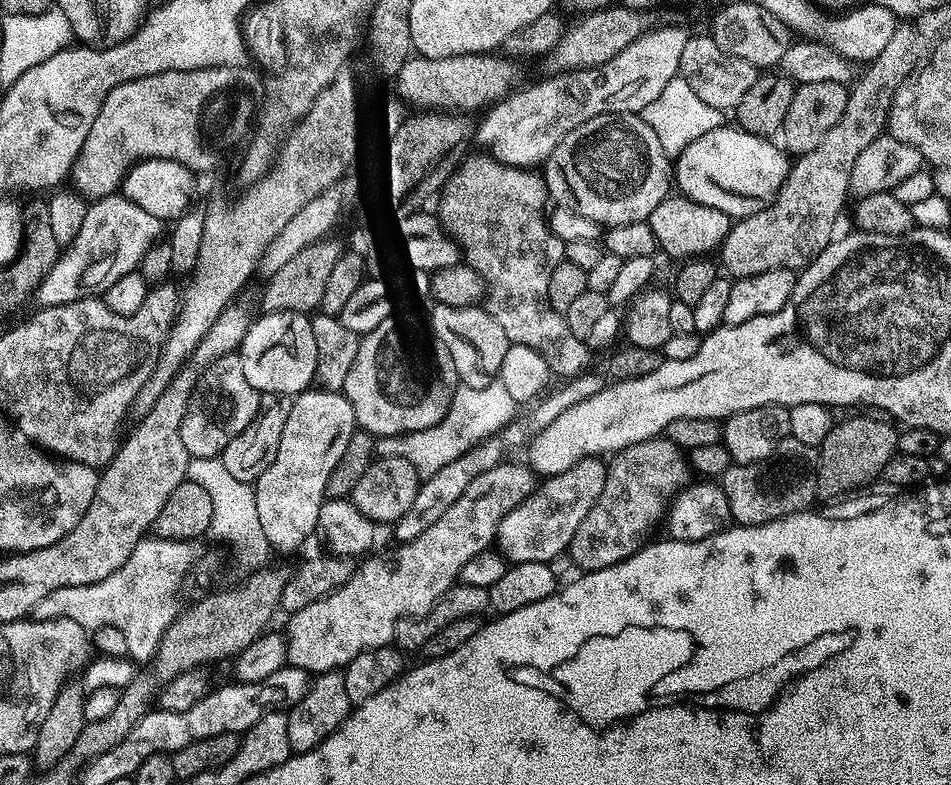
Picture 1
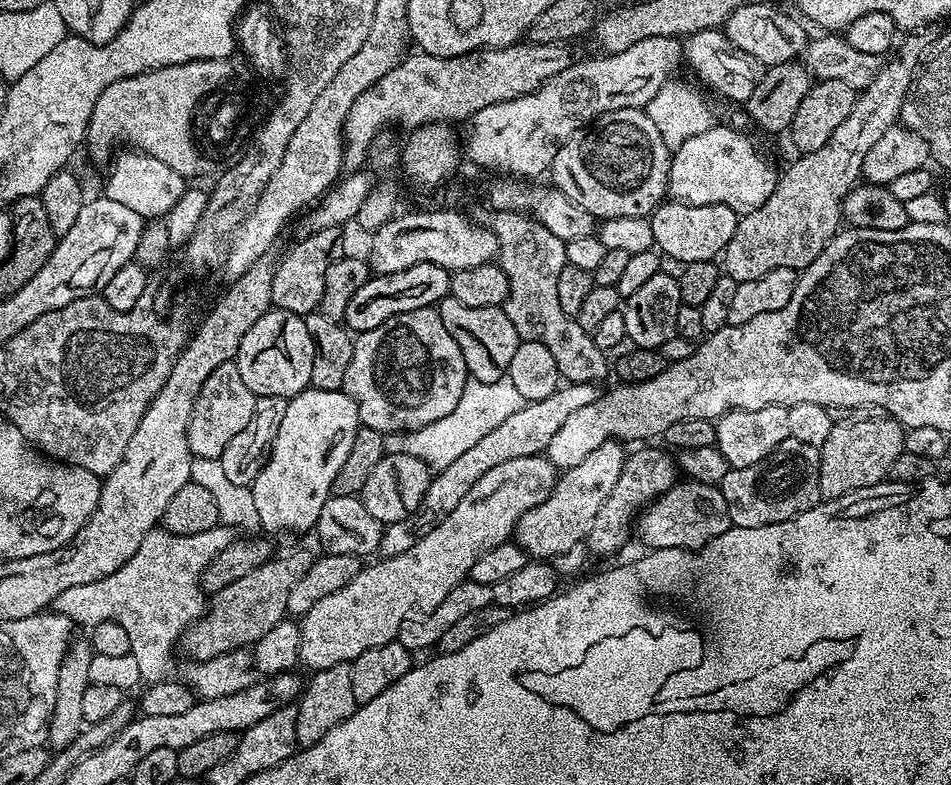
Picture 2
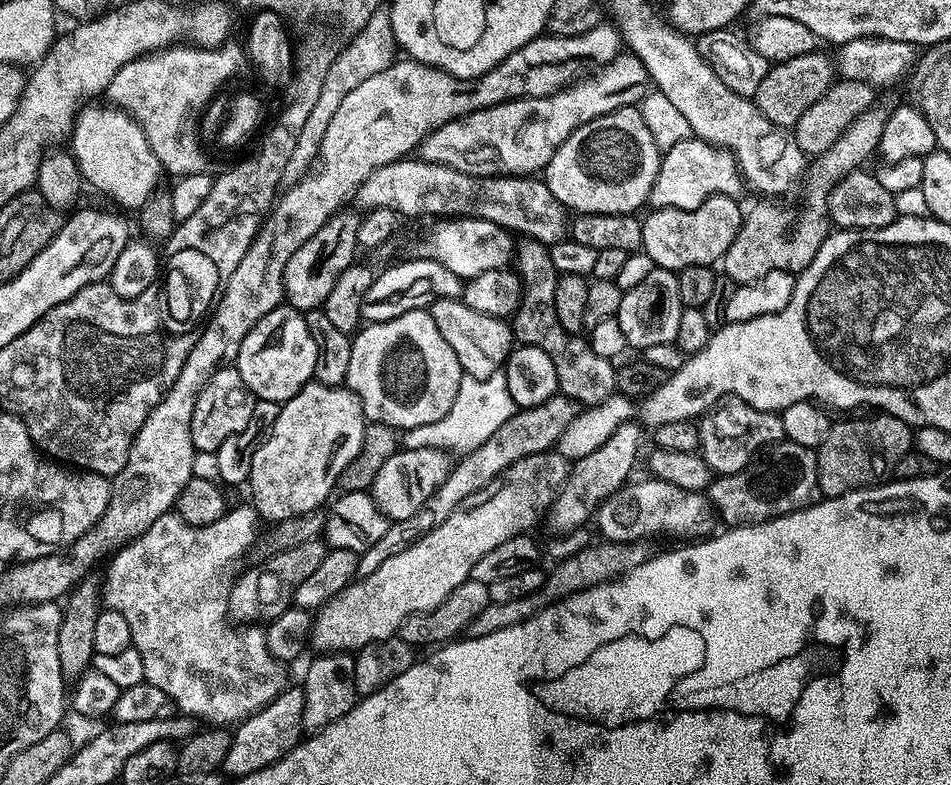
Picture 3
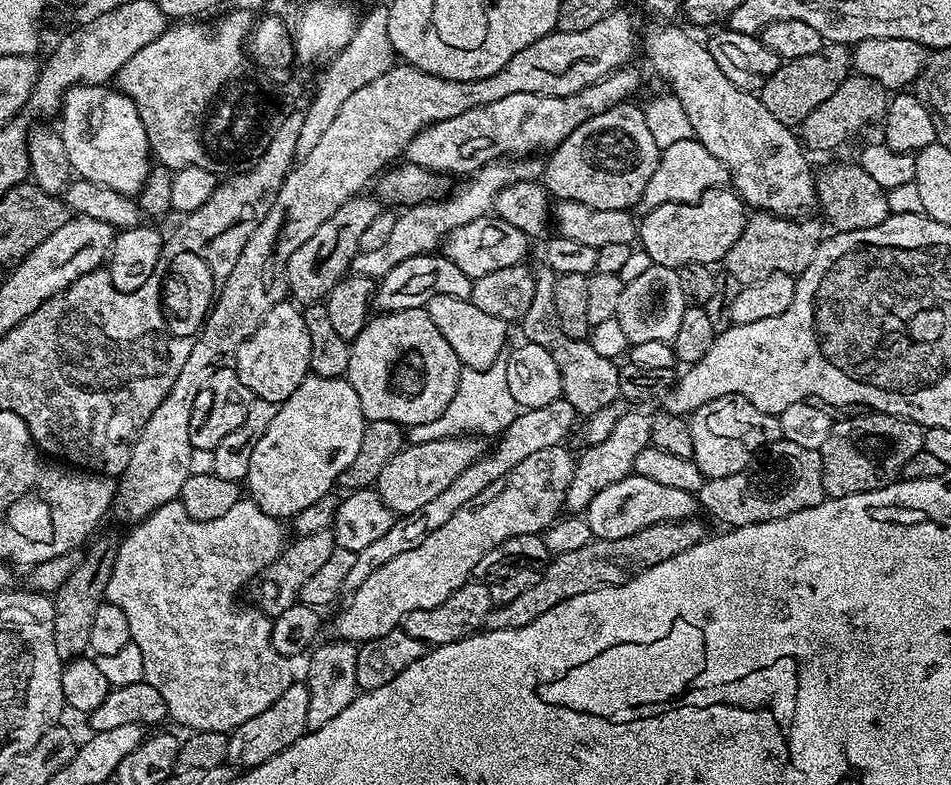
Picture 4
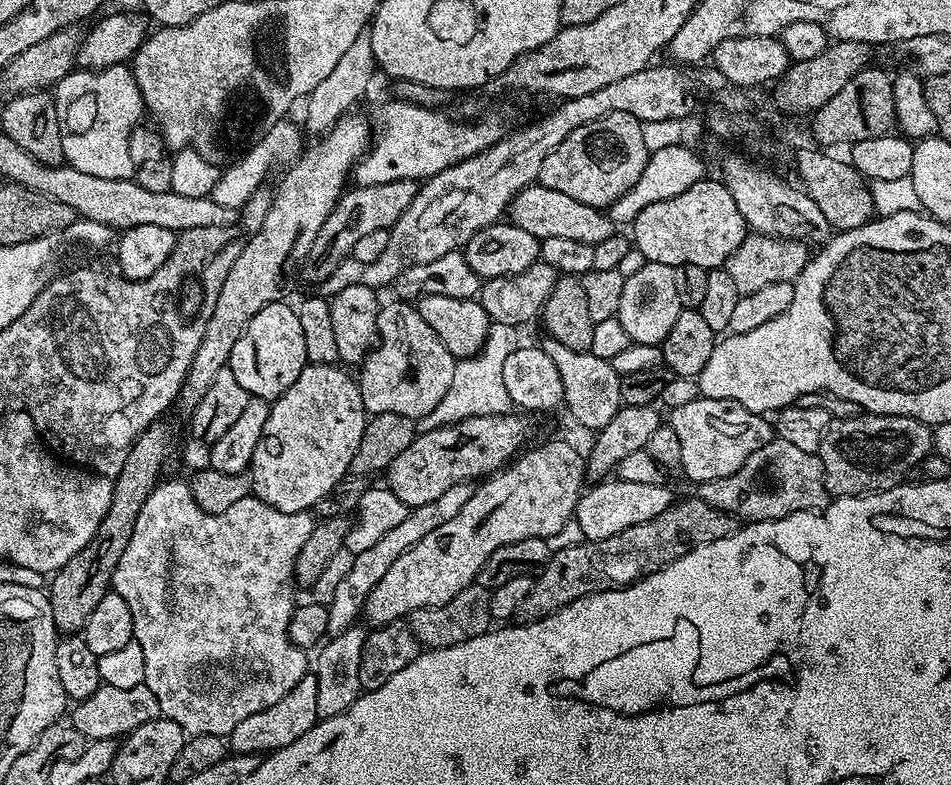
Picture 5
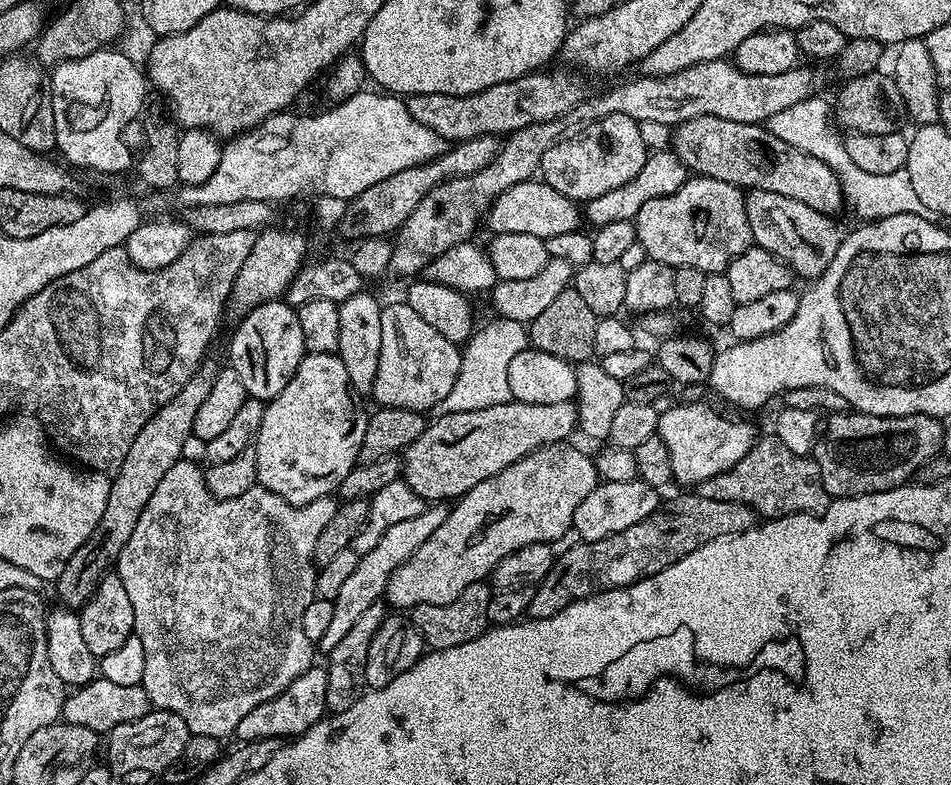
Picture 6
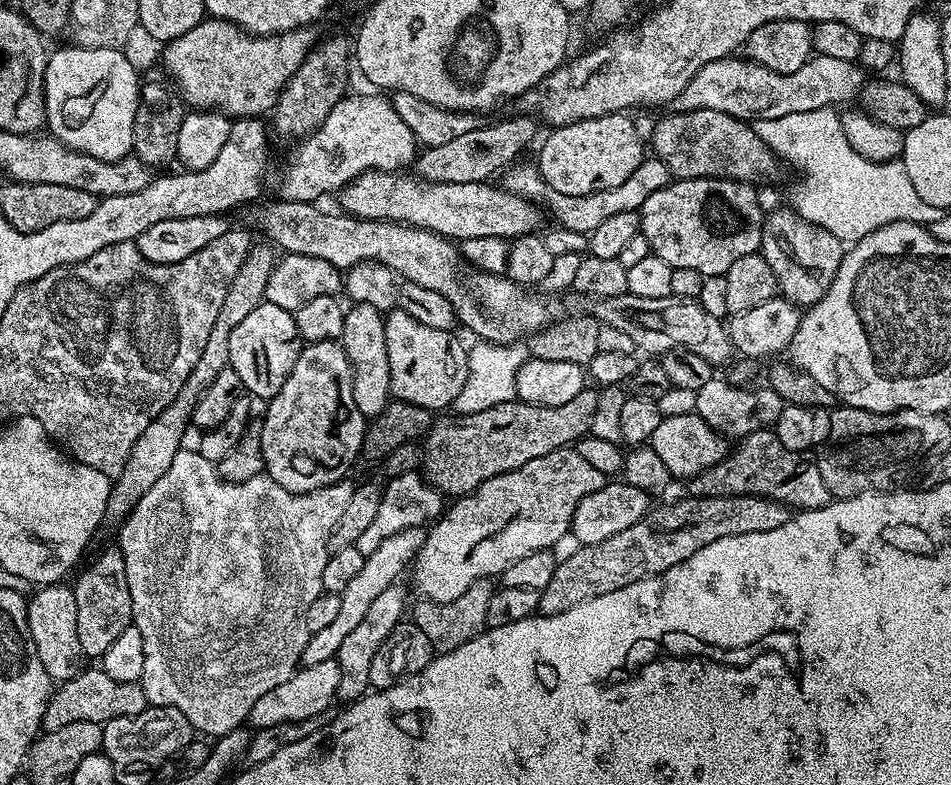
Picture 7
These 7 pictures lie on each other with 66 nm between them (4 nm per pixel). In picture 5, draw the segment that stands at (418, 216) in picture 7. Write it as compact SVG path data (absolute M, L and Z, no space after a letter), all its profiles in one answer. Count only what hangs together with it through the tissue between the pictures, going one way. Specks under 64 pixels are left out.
M539 182L522 189L512 199L510 205L510 222L522 230L527 230L529 234L534 234L541 241L546 238L571 238L578 242L597 244L598 242L606 242L606 238L615 236L618 232L618 225L610 219L605 209L586 206L586 202L578 202L578 198L569 198L567 194L561 194L559 190L550 190L545 184Z

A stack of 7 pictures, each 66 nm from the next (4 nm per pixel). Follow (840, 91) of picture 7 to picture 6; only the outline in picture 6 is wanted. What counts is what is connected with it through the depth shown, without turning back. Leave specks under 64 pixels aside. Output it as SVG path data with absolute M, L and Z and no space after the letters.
M731 59L698 62L678 74L650 76L640 74L637 80L630 80L621 88L612 88L601 96L589 95L574 105L566 115L550 122L538 122L522 130L511 133L501 143L500 153L478 174L447 180L440 184L406 218L400 231L395 233L392 244L392 257L389 260L391 275L415 277L423 273L436 257L450 246L458 246L473 239L476 219L487 213L488 207L510 186L533 179L537 175L542 154L551 144L565 134L575 133L586 124L606 118L610 114L626 114L638 122L662 122L675 126L690 118L713 116L726 118L730 122L764 124L774 114L798 106L798 102L808 99L817 91L816 76L808 68L797 66L786 70L786 74L746 74L737 68Z

